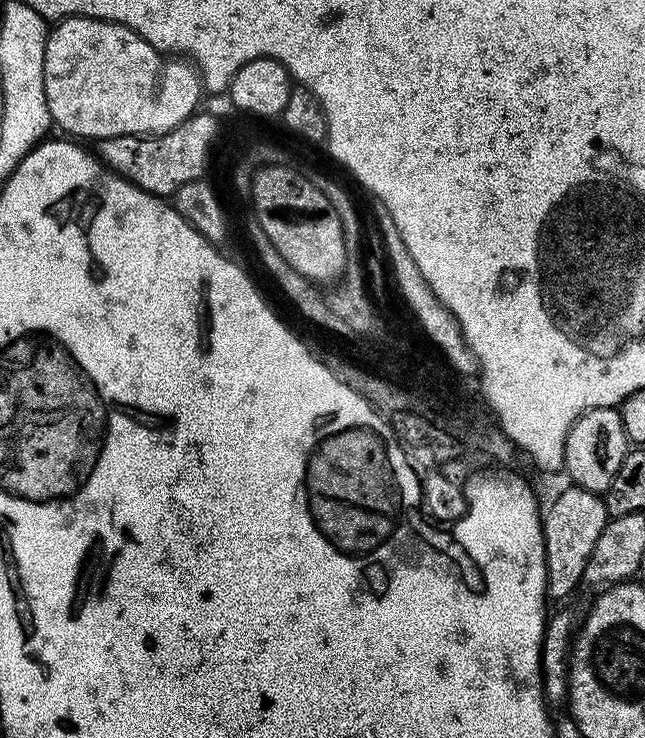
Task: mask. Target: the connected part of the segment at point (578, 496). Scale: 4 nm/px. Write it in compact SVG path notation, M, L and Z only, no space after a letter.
M568 486L565 492L556 496L556 501L549 506L548 512L543 513L544 525L544 549L546 550L546 570L548 571L548 596L551 599L564 600L576 587L581 587L584 579L584 571L590 562L590 554L594 554L594 545L598 543L598 537L607 526L610 517L608 507L604 504L604 497L599 492L591 492L585 488Z

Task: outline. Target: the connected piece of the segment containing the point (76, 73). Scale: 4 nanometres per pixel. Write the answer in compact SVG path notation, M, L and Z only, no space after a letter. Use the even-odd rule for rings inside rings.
M65 16L49 31L46 58L44 59L44 81L46 82L46 102L50 106L53 125L57 129L60 127L64 131L61 133L67 134L69 137L85 136L86 139L92 140L91 142L99 142L115 136L147 136L149 138L162 136L170 130L174 130L183 120L191 118L201 107L202 81L199 71L191 63L180 58L165 58L156 49L148 47L148 43L134 30L109 20L95 20L93 16Z

